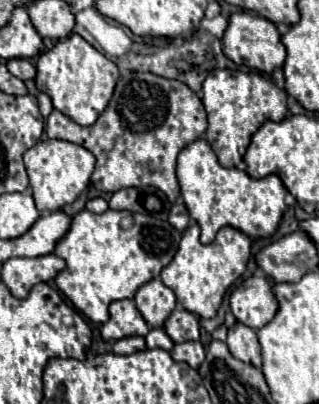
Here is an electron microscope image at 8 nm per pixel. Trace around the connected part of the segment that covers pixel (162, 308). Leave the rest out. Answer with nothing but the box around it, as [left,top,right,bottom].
[134,278,176,328]

